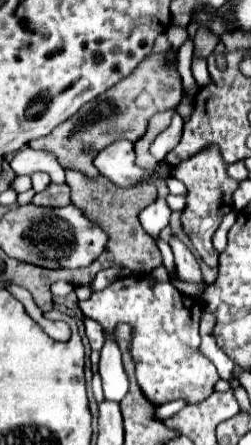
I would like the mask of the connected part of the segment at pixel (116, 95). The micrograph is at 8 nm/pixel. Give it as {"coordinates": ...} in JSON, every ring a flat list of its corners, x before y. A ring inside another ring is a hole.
{"coordinates":[[150,53,126,79,118,81,94,101,82,105,70,121,60,123,50,135,42,139,32,139,28,147,56,155,58,163,64,169,74,167,74,171,82,171,82,175,90,175,90,179,98,177,98,169,94,167,94,155,98,155,102,147,122,138,136,142,148,131,150,117,162,111,176,109,176,105,180,103,182,79,176,67,168,69,162,59,166,59,162,53]]}

